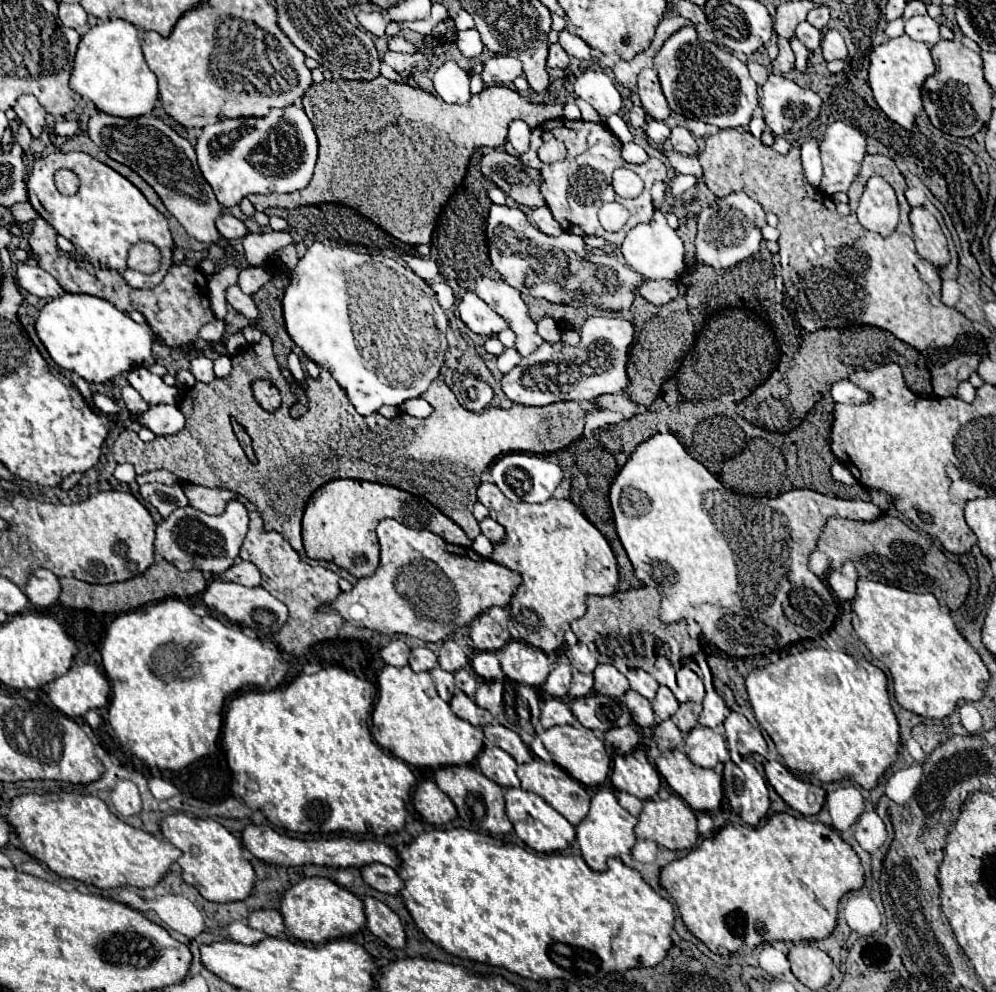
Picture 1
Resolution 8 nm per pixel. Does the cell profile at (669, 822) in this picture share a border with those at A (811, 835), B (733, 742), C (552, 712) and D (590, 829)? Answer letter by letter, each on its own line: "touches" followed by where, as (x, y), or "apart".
A: touches (694, 846)
B: apart
C: apart
D: touches (633, 828)

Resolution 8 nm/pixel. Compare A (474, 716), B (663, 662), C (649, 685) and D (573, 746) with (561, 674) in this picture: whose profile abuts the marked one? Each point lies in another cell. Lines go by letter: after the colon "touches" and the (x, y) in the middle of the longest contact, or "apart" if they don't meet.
A: apart
B: apart
C: apart
D: apart

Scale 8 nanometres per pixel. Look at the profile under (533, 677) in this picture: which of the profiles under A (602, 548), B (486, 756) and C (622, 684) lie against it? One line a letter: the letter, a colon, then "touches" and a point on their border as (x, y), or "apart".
A: touches (534, 646)
B: apart
C: apart

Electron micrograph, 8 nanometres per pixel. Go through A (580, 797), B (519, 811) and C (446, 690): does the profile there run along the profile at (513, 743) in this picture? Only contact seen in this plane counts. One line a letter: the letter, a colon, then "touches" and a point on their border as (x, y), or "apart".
A: touches (526, 762)
B: apart
C: apart

